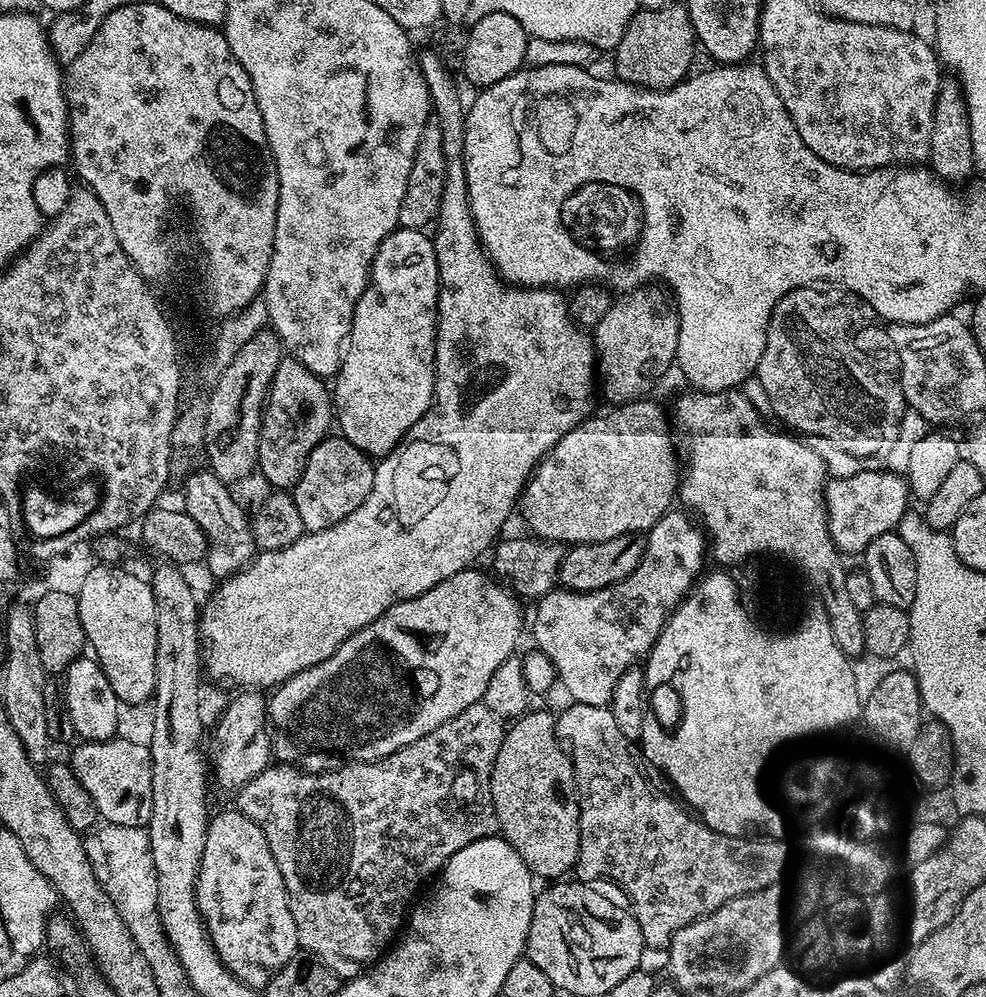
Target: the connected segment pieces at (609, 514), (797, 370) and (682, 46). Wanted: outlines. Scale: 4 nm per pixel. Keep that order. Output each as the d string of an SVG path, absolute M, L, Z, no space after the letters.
M652 398L629 400L607 410L609 412L593 415L567 432L532 472L518 501L519 511L524 511L527 531L531 535L565 546L606 542L606 538L618 538L618 534L647 533L658 518L673 507L678 496L682 464L676 461L669 417L668 420L664 417L663 410Z
M839 286L796 288L793 292L787 292L774 306L768 329L764 331L764 337L766 346L762 350L762 358L760 365L756 367L755 375L758 380L760 376L760 388L768 395L768 404L772 407L773 414L778 419L785 420L789 424L785 424L789 429L800 434L815 434L822 438L830 438L830 442L834 442L834 446L842 446L842 450L861 458L880 456L883 452L890 451L892 447L897 447L900 439L900 423L906 411L904 391L900 385L900 359L894 350L894 342L890 338L888 328L865 300Z
M670 2L665 8L646 8L637 11L636 17L626 26L626 34L622 34L614 49L615 75L637 88L672 88L693 71L692 59L696 52L696 31L683 3Z

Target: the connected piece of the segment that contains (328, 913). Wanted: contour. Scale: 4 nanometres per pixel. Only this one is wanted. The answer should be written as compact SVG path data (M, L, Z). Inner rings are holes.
M481 702L462 710L458 718L450 718L450 722L442 722L438 730L430 730L430 734L418 738L418 742L394 754L384 756L381 760L348 762L330 772L311 774L293 768L291 764L276 762L263 768L257 776L250 778L250 782L246 782L238 789L235 793L235 807L243 816L250 818L250 822L254 822L258 830L266 834L266 842L270 842L270 854L274 854L274 862L278 862L278 870L288 891L290 914L294 914L294 926L300 939L300 948L308 951L305 953L321 960L337 978L343 978L345 981L354 979L361 972L371 968L373 963L380 959L382 950L387 949L397 939L402 921L410 908L408 900L417 899L416 891L428 879L431 881L444 867L444 863L454 854L458 854L458 850L462 850L462 846L470 846L470 842L478 842L487 836L497 835L496 810L490 794L490 778L494 770L494 758L498 758L498 750L502 746L505 731L502 720Z

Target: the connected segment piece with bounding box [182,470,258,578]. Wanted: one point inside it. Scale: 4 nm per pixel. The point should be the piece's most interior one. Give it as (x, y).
(231, 546)

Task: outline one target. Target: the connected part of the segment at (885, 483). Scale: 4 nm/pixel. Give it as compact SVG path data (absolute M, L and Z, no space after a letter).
M872 466L850 478L832 478L824 486L824 507L828 510L828 529L841 553L863 553L878 534L899 529L900 519L909 515L910 491L907 479L896 472L879 472Z

